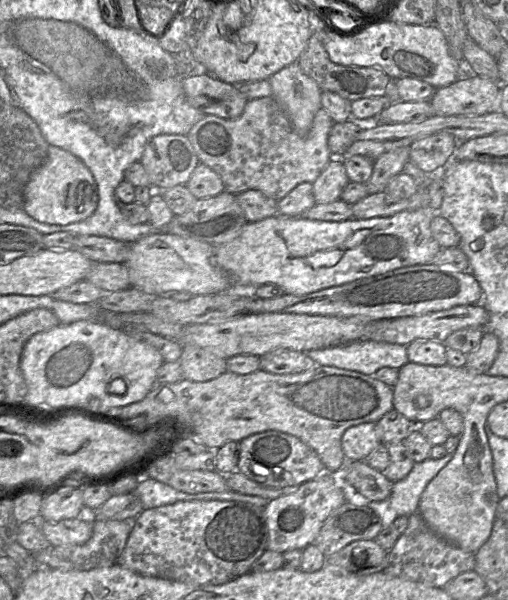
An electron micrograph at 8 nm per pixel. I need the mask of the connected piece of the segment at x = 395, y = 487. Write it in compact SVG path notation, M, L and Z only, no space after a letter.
M454 453L443 458L427 458L415 462L408 475L393 483L388 498L382 501L370 501L368 506L379 516L383 529L391 527L400 516L410 516L418 512L419 501L427 484L448 464Z

